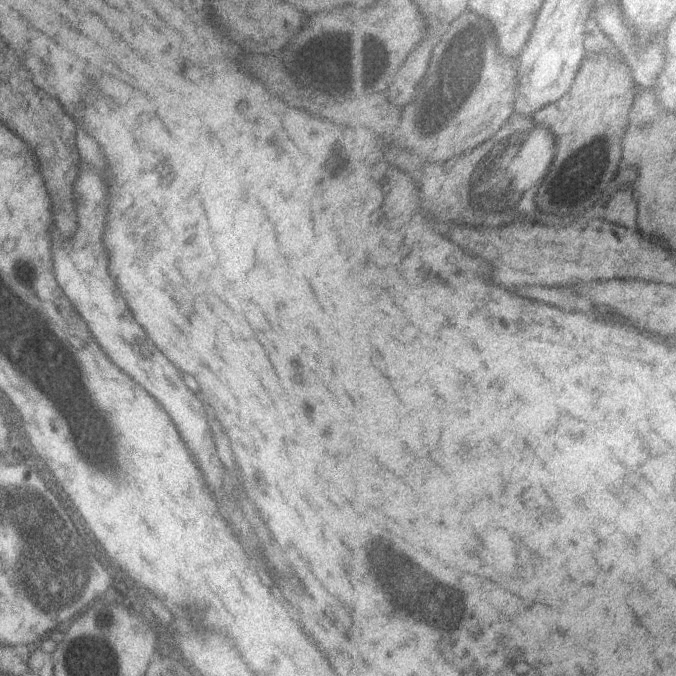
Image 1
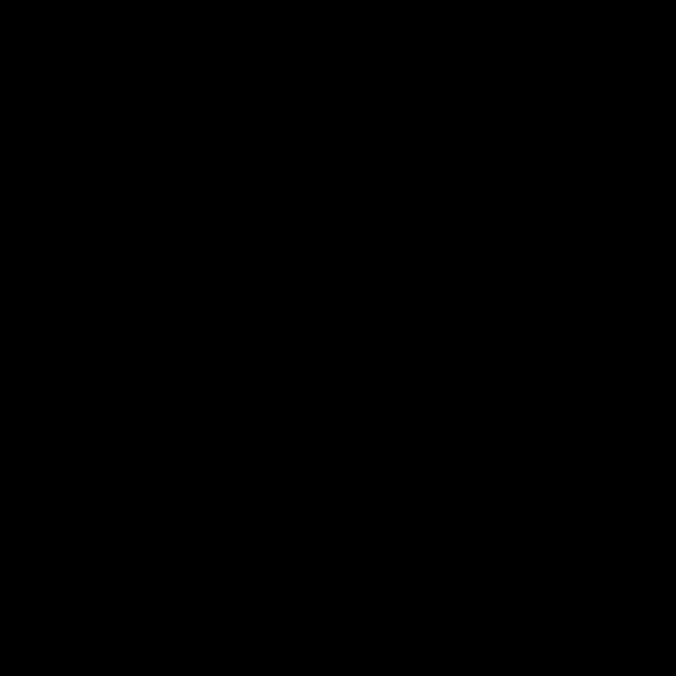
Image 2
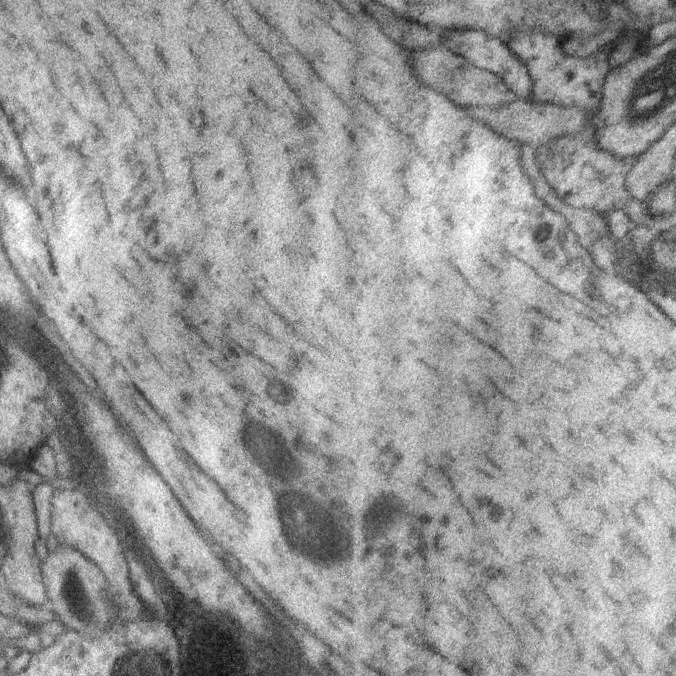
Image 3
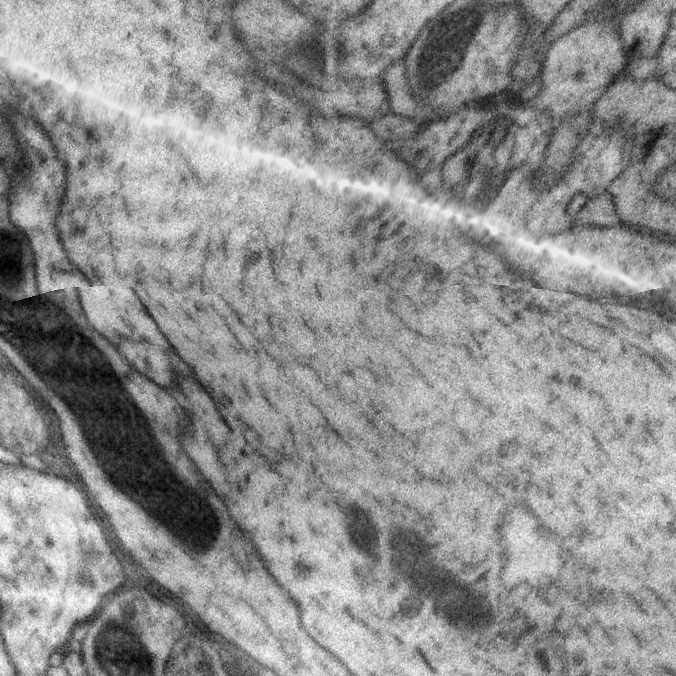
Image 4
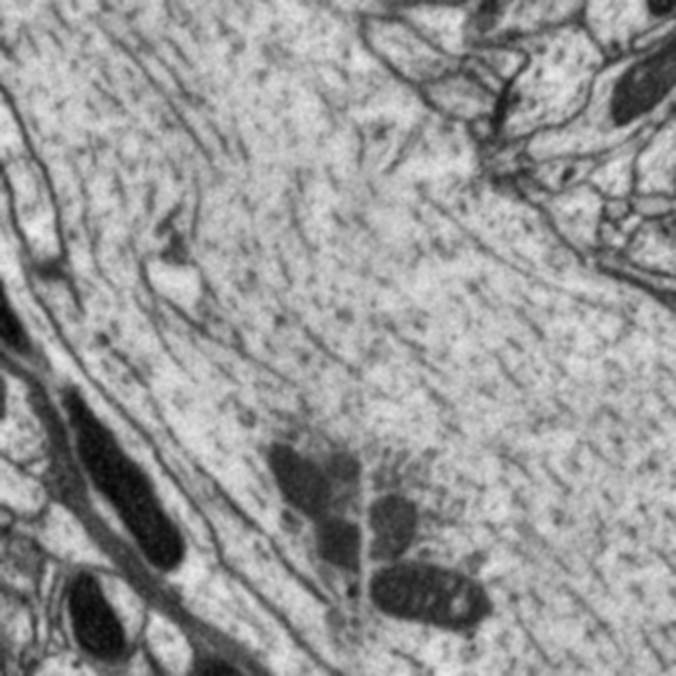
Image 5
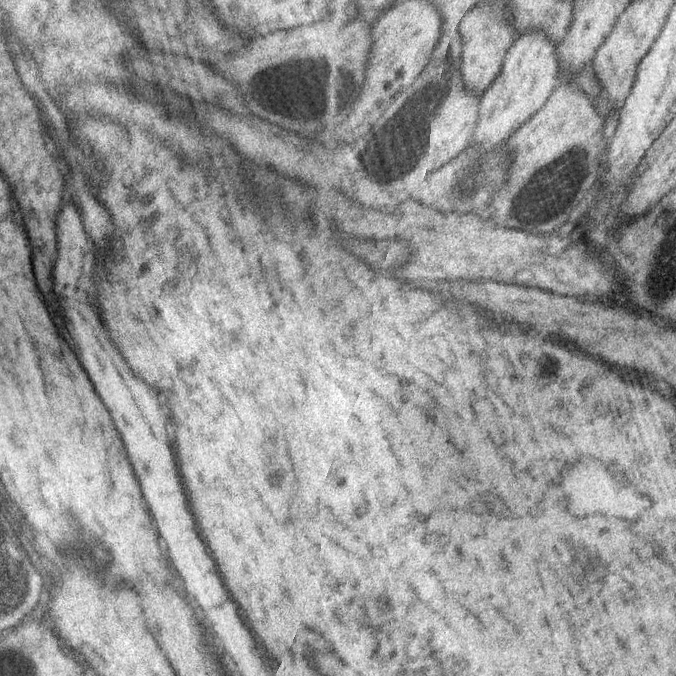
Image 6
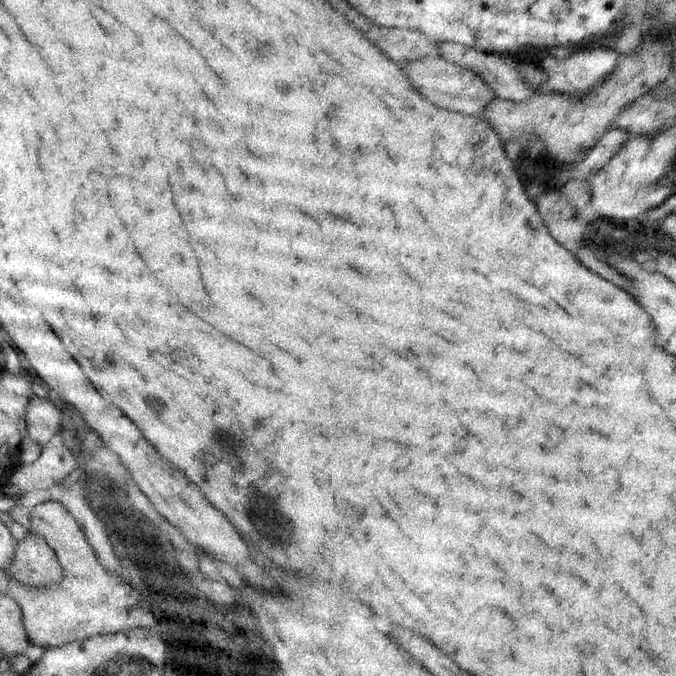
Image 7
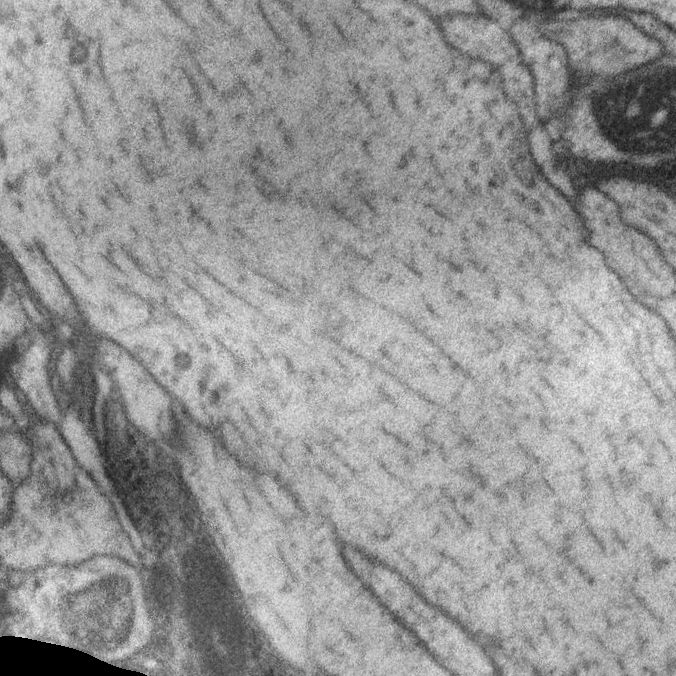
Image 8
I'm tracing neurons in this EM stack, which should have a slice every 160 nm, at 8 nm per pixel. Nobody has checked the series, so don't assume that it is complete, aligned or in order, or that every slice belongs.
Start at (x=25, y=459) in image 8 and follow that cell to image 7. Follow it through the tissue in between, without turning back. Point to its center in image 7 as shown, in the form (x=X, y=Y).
(x=34, y=563)

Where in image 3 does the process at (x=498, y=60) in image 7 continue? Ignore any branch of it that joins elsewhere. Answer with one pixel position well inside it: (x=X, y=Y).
(x=488, y=52)

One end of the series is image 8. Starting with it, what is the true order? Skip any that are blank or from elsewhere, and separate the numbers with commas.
8, 7, 3, 5, 4, 1, 6

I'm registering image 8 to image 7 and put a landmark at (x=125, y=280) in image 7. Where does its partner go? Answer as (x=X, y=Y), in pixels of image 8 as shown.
(x=121, y=203)

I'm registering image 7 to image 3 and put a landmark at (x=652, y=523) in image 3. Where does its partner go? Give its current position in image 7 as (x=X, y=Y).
(x=629, y=514)

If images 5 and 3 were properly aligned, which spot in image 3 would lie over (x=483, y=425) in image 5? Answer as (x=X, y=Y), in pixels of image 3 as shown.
(x=490, y=435)

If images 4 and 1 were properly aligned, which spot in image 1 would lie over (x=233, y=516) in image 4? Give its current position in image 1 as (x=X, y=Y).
(x=206, y=514)

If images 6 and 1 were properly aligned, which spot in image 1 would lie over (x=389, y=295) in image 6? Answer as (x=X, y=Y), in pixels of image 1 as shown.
(x=421, y=300)

